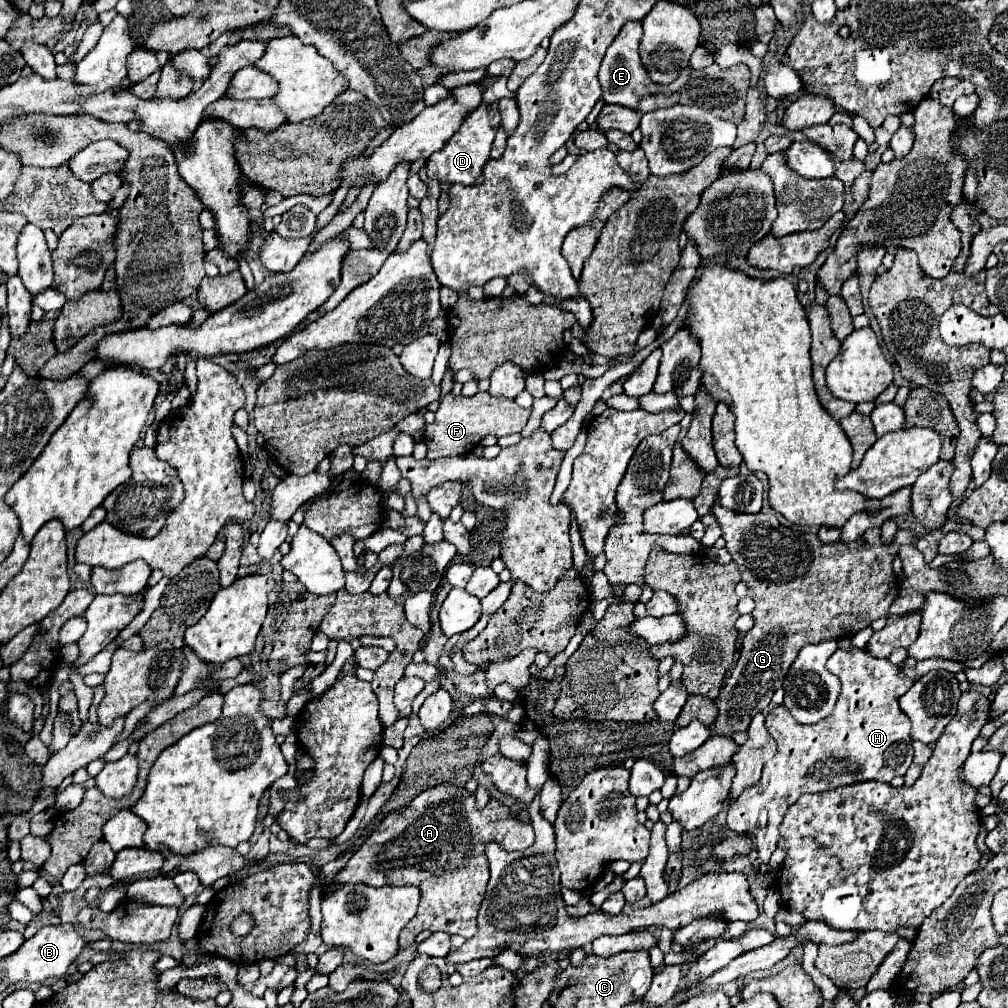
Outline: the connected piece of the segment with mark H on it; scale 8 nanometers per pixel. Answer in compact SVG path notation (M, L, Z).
M849 647L849 649L837 649L829 661L827 669L841 679L841 693L837 697L837 705L829 717L819 721L817 725L801 725L793 721L793 715L785 709L785 705L777 705L769 711L765 717L765 727L769 735L777 743L777 753L771 757L765 767L761 781L741 793L741 797L729 807L727 811L727 827L737 831L737 833L751 833L757 845L759 859L763 861L759 871L763 875L769 875L769 885L775 885L773 873L767 869L769 859L773 851L777 849L779 841L779 825L787 813L787 809L805 793L821 793L821 791L831 791L849 783L859 783L859 781L881 781L889 783L897 775L905 775L911 761L913 761L913 739L909 735L911 721L909 717L899 709L899 697L913 687L913 679L903 675L899 667L889 663L889 659L875 659L869 657L867 651Z

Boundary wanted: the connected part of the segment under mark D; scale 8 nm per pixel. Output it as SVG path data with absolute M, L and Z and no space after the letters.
M481 105L477 111L467 115L461 129L451 137L451 141L445 145L445 149L433 153L427 159L427 175L441 183L461 183L461 185L473 185L475 179L483 173L485 161L489 159L491 145L497 133L497 127L501 123L501 115L497 105Z

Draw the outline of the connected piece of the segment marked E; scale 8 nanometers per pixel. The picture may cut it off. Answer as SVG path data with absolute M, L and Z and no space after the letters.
M627 23L625 29L621 29L621 33L617 35L617 39L613 41L613 45L607 49L601 69L599 69L599 83L601 83L601 91L603 91L603 101L605 103L613 103L613 105L621 105L621 107L629 107L629 109L639 109L639 101L645 95L671 95L685 85L689 79L689 73L692 68L686 67L680 77L671 85L659 85L653 83L651 77L645 73L645 67L639 59L639 41L641 41L643 29L641 23Z

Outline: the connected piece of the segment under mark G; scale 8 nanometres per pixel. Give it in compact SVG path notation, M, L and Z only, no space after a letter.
M717 501L711 513L717 517L723 529L723 539L727 541L727 551L733 555L733 561L737 563L743 581L749 587L749 595L755 601L755 625L745 635L739 661L719 697L715 699L719 715L711 731L713 735L733 735L745 731L749 727L749 721L753 721L757 713L769 707L773 693L783 685L783 679L803 645L851 637L857 631L869 627L875 619L889 615L889 607L899 591L891 563L899 555L897 549L901 545L917 545L917 535L909 529L899 529L895 533L895 541L891 545L885 545L881 541L881 529L871 527L861 535L861 539L853 543L821 543L815 529L803 529L785 519L781 523L775 513L733 513L729 509L723 509Z

